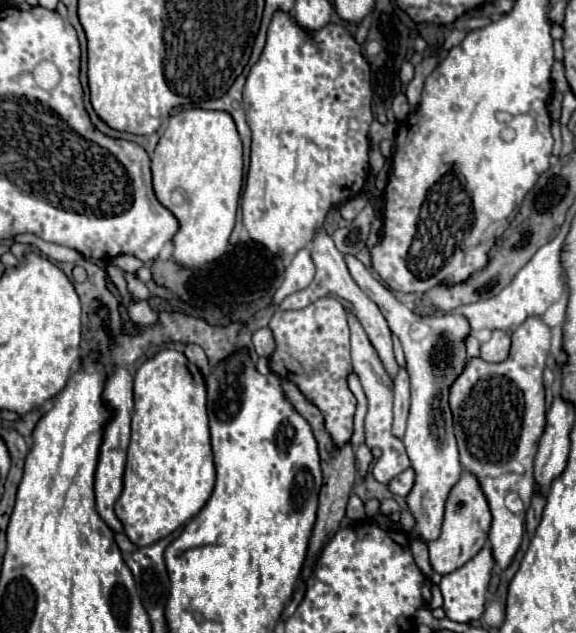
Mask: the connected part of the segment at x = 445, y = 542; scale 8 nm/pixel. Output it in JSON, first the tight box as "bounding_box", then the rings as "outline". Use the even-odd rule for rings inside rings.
{"bounding_box":[427,473,492,575],"outline":[[[464,473],[448,495],[442,535],[436,541],[427,542],[432,569],[440,575],[448,575],[448,573],[456,571],[458,567],[462,567],[466,561],[470,561],[484,547],[488,529],[490,529],[490,521],[492,521],[490,509],[482,495],[478,479],[472,473]]]}

